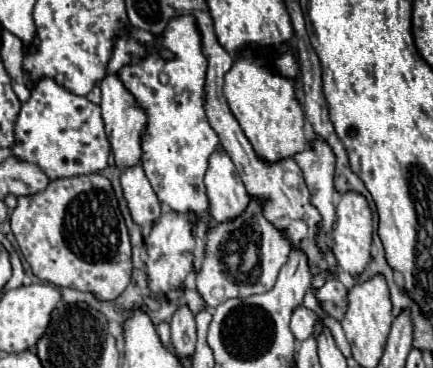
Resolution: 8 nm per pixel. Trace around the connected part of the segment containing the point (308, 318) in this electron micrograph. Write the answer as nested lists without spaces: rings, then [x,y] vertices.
[[[298,307],[294,309],[292,313],[292,323],[290,323],[290,329],[294,333],[294,337],[298,341],[304,341],[304,339],[310,339],[314,337],[314,329],[316,329],[316,323],[318,323],[318,315],[306,307]]]

